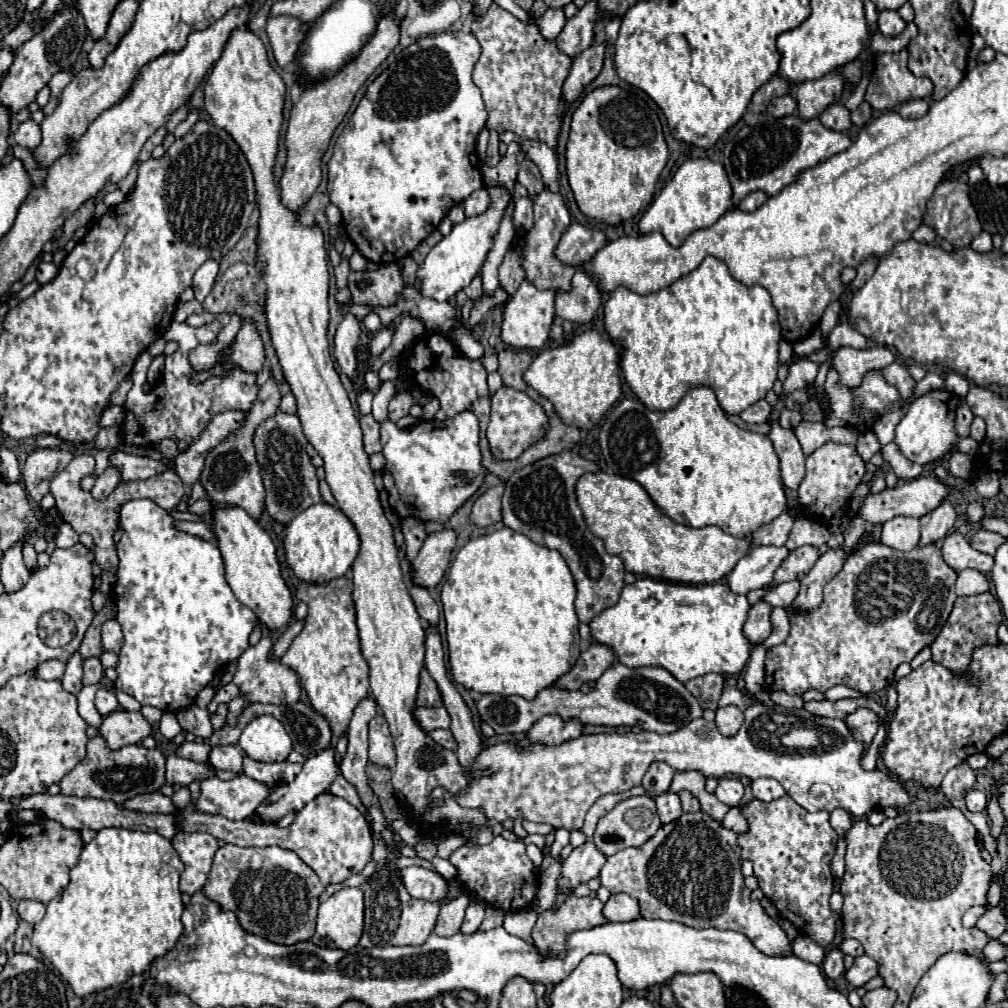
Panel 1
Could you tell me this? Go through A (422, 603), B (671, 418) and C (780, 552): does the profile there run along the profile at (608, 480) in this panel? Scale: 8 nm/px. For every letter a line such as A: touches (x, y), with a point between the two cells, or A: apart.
A: apart
B: touches (667, 515)
C: touches (737, 561)

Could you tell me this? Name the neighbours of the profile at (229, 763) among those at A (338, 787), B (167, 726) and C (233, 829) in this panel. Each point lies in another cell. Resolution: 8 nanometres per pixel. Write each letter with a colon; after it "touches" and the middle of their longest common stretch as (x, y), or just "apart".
A: apart
B: apart
C: apart

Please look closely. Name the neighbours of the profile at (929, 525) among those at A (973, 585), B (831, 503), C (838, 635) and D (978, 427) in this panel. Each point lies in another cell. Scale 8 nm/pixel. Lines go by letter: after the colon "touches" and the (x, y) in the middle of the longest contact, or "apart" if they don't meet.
A: apart
B: apart
C: touches (927, 545)
D: apart

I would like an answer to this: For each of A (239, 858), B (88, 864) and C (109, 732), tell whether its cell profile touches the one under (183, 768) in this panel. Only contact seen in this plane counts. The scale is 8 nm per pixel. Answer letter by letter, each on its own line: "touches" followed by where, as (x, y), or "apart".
A: apart
B: apart
C: apart

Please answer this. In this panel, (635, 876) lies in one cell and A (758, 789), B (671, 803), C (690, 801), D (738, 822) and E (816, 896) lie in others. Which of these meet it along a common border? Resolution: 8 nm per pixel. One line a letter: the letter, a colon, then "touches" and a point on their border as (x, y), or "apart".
A: apart
B: touches (673, 821)
C: touches (692, 812)
D: touches (727, 828)
E: touches (740, 848)

